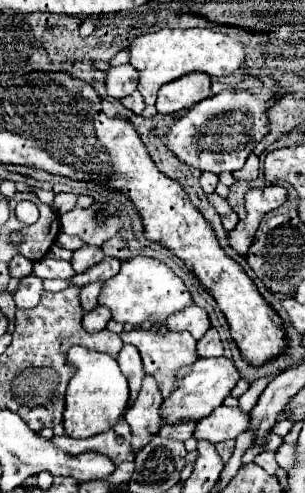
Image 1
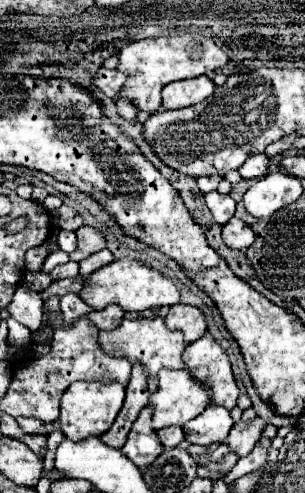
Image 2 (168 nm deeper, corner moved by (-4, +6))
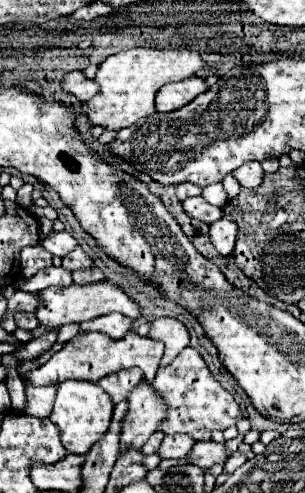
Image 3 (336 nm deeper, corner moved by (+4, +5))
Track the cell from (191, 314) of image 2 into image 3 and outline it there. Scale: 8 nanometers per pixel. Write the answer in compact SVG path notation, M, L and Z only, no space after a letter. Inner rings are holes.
M160 317L152 323L150 327L150 333L148 333L150 339L154 341L162 341L164 343L164 355L162 355L162 361L160 361L160 367L166 367L168 363L172 363L172 359L184 349L188 347L188 331L186 327L172 319L172 317Z

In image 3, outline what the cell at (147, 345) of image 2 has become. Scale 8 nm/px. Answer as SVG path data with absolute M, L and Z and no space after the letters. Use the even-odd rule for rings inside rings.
M130 331L120 341L112 341L112 339L104 337L102 333L80 333L74 339L70 339L68 343L64 343L64 347L58 353L54 353L44 365L40 365L20 377L32 385L56 385L56 383L62 383L68 379L82 379L82 381L96 383L110 373L130 369L130 367L140 367L144 371L144 379L148 383L152 383L156 369L160 365L162 353L164 353L162 343L152 341L148 337L140 337L134 331Z

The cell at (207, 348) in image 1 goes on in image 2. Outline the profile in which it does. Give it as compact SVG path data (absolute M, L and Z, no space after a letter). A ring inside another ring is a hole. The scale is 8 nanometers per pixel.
M206 332L196 342L188 344L184 350L186 368L200 380L206 380L214 390L214 404L220 404L228 410L236 406L236 398L240 394L226 350L214 340L210 332Z

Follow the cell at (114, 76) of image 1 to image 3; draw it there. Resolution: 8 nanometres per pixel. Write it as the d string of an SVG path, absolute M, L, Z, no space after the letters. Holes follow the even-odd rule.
M72 71L62 79L62 89L80 101L88 101L96 95L98 85L92 79L86 79L82 71Z

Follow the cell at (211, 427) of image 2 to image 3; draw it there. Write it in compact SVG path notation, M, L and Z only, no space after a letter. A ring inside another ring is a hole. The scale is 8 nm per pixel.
M166 435L160 449L158 449L158 455L160 459L182 459L194 445L194 439L188 437L188 435Z

